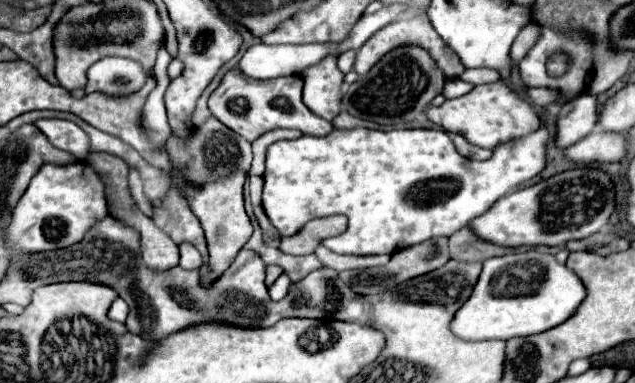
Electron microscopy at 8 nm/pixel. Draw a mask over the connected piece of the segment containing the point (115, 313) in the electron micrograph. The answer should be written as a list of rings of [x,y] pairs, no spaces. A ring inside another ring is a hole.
[[[117,298],[113,304],[111,304],[111,308],[109,308],[109,312],[107,312],[107,318],[109,320],[115,320],[115,322],[125,322],[125,318],[127,318],[127,304],[125,304],[125,300],[123,298]]]

